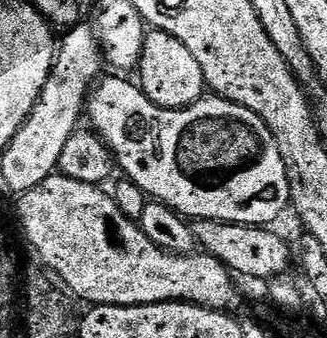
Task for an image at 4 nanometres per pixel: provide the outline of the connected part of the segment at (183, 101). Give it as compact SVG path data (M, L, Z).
M157 29L147 30L144 49L136 68L136 79L140 84L141 94L164 109L184 109L203 98L208 91L204 69L200 69L196 57L192 57L187 47L180 45L180 41L172 37L172 33Z

